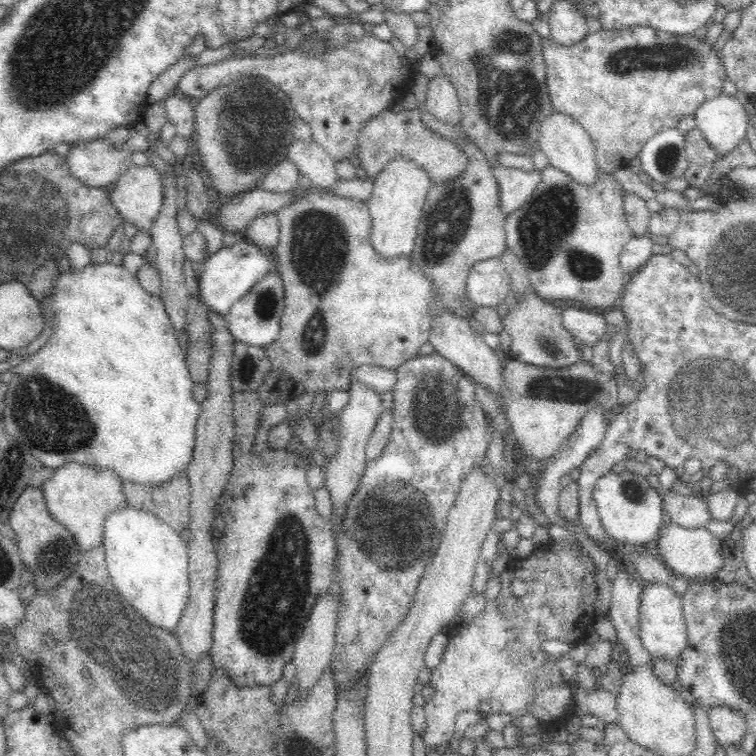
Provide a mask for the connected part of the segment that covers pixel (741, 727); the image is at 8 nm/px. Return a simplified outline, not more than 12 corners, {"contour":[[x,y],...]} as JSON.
{"contour":[[707,711],[715,743],[738,747],[748,732],[743,714]]}

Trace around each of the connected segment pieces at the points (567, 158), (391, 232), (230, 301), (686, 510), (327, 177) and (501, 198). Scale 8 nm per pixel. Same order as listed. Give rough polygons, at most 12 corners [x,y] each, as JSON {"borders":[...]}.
{"borders":[[[553,112],[542,126],[548,166],[585,188],[598,184],[594,143]],[[402,149],[381,166],[367,201],[372,241],[408,257],[428,169]],[[238,235],[203,268],[206,305],[224,316],[269,273],[269,251]],[[657,488],[665,520],[704,527],[711,520],[702,493]],[[294,138],[287,156],[312,187],[336,180],[334,162],[313,138]],[[500,164],[497,210],[505,218],[521,208],[541,182],[538,170]]]}

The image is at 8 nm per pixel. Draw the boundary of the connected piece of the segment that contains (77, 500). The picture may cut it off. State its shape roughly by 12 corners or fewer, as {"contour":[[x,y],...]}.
{"contour":[[93,462],[54,467],[47,511],[83,552],[102,543],[104,512],[126,501],[116,472]]}

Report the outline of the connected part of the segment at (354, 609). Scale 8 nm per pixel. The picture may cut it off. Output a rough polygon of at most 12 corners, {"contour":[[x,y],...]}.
{"contour":[[434,350],[392,428],[339,544],[336,685],[414,607],[492,426]]}

